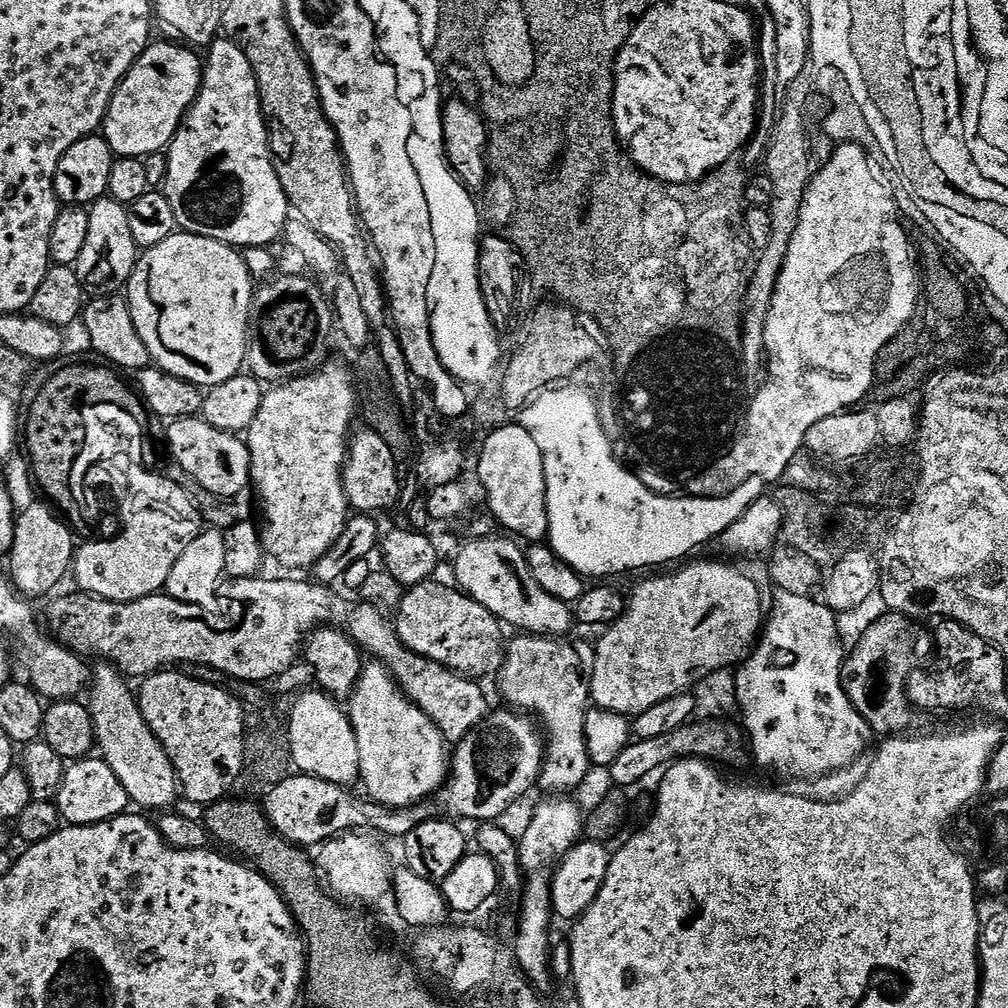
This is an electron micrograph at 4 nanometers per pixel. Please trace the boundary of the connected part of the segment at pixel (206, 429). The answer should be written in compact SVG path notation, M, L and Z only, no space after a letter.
M187 416L184 420L174 420L167 425L166 444L172 447L171 459L210 494L221 498L236 498L244 487L249 487L252 478L250 450L237 433L223 432L202 418Z

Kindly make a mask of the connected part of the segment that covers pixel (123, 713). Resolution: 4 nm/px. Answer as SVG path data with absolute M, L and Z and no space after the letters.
M107 662L97 663L90 676L86 703L96 731L96 743L102 759L118 774L118 782L126 786L126 794L133 805L140 808L168 810L178 800L176 771L154 730L140 712L137 693L128 689L129 681L120 669Z

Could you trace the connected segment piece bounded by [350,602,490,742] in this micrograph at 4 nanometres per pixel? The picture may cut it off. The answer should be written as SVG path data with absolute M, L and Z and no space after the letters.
M357 603L352 612L350 637L373 661L381 662L392 673L404 695L437 724L448 742L459 742L480 727L490 715L488 700L475 679L445 668L436 661L411 652L396 632L395 623L385 613L367 603Z

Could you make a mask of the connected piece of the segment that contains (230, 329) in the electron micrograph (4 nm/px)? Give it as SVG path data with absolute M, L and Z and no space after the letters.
M179 230L137 259L136 269L126 285L126 299L134 326L142 342L146 342L146 350L153 361L164 371L201 390L241 375L248 355L253 297L254 277L246 270L244 257L237 249L214 238L202 238Z

